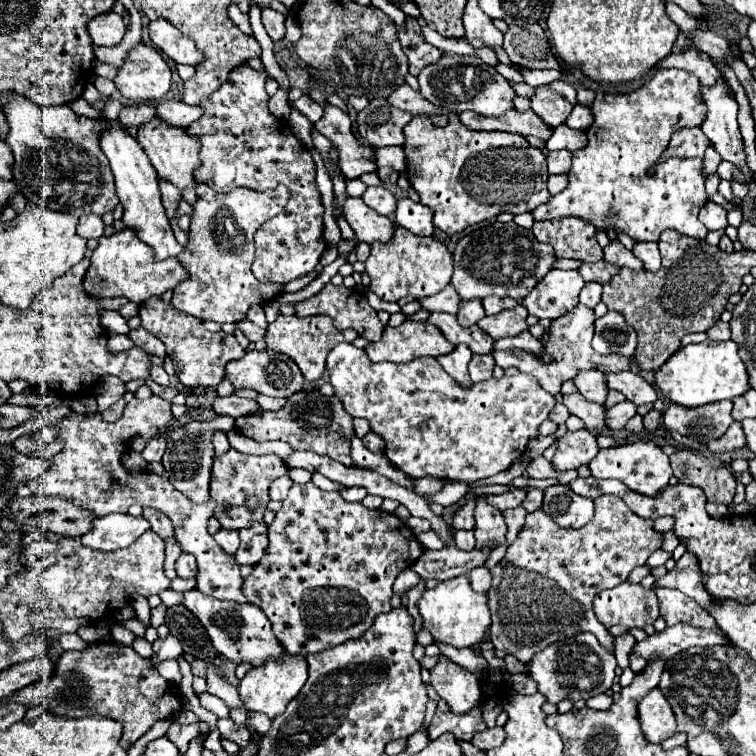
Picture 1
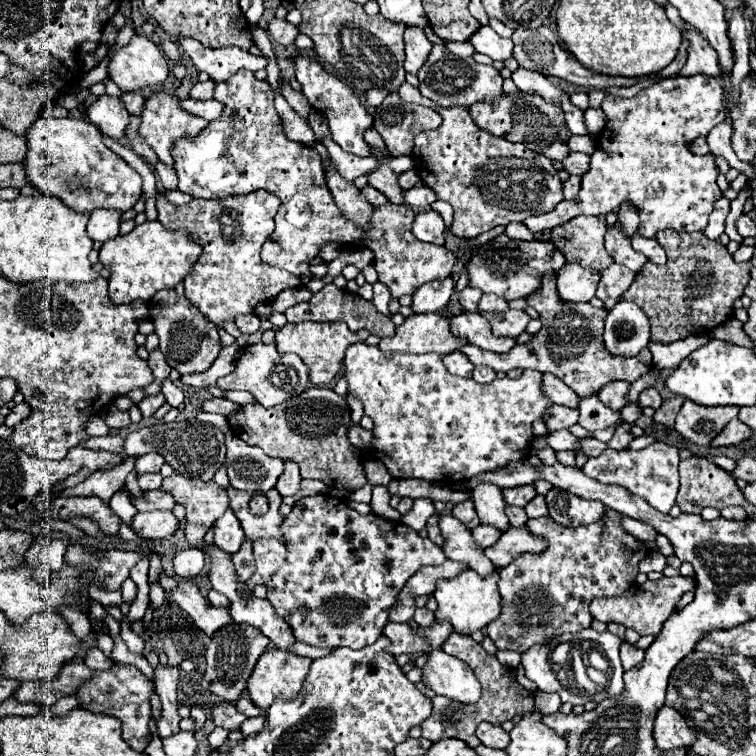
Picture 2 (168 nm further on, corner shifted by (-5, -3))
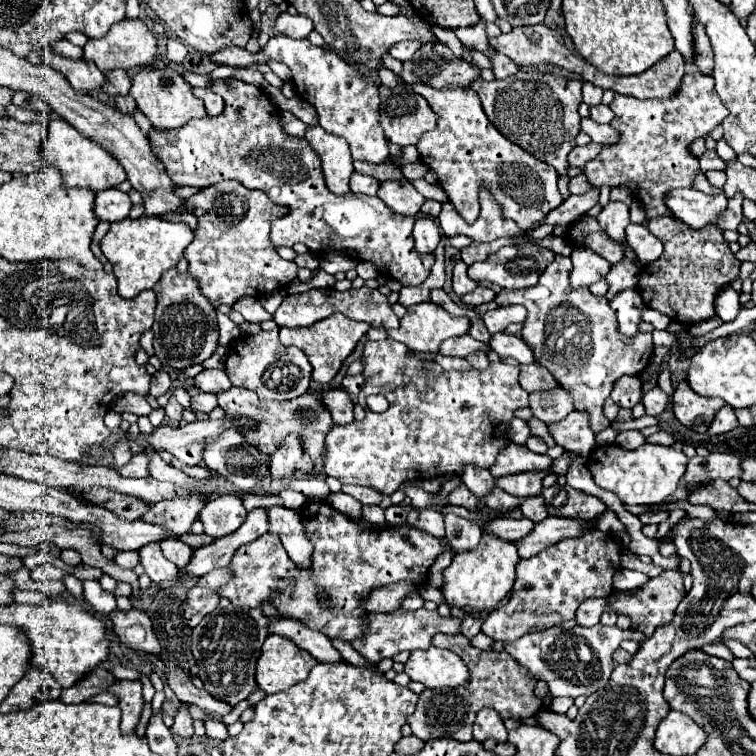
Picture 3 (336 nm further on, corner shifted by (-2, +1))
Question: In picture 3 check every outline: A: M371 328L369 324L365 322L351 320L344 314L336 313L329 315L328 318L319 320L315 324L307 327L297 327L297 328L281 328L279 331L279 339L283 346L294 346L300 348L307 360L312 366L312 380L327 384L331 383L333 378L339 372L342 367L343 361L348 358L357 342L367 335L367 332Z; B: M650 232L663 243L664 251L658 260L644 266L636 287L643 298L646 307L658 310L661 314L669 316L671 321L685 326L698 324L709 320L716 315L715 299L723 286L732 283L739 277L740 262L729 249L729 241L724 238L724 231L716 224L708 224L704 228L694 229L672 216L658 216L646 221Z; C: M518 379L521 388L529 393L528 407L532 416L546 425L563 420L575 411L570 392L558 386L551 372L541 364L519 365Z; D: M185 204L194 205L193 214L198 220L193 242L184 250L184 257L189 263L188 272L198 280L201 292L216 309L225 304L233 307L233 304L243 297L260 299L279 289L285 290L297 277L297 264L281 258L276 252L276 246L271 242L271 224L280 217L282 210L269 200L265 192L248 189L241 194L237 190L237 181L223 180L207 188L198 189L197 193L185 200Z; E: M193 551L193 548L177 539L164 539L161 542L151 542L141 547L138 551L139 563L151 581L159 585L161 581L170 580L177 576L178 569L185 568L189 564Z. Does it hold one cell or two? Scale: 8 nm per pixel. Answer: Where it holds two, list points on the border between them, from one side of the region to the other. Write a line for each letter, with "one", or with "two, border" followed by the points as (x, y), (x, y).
A: one
B: one
C: two, border (557, 385), (546, 390), (529, 393)
D: one
E: two, border (160, 542), (161, 552), (177, 569)

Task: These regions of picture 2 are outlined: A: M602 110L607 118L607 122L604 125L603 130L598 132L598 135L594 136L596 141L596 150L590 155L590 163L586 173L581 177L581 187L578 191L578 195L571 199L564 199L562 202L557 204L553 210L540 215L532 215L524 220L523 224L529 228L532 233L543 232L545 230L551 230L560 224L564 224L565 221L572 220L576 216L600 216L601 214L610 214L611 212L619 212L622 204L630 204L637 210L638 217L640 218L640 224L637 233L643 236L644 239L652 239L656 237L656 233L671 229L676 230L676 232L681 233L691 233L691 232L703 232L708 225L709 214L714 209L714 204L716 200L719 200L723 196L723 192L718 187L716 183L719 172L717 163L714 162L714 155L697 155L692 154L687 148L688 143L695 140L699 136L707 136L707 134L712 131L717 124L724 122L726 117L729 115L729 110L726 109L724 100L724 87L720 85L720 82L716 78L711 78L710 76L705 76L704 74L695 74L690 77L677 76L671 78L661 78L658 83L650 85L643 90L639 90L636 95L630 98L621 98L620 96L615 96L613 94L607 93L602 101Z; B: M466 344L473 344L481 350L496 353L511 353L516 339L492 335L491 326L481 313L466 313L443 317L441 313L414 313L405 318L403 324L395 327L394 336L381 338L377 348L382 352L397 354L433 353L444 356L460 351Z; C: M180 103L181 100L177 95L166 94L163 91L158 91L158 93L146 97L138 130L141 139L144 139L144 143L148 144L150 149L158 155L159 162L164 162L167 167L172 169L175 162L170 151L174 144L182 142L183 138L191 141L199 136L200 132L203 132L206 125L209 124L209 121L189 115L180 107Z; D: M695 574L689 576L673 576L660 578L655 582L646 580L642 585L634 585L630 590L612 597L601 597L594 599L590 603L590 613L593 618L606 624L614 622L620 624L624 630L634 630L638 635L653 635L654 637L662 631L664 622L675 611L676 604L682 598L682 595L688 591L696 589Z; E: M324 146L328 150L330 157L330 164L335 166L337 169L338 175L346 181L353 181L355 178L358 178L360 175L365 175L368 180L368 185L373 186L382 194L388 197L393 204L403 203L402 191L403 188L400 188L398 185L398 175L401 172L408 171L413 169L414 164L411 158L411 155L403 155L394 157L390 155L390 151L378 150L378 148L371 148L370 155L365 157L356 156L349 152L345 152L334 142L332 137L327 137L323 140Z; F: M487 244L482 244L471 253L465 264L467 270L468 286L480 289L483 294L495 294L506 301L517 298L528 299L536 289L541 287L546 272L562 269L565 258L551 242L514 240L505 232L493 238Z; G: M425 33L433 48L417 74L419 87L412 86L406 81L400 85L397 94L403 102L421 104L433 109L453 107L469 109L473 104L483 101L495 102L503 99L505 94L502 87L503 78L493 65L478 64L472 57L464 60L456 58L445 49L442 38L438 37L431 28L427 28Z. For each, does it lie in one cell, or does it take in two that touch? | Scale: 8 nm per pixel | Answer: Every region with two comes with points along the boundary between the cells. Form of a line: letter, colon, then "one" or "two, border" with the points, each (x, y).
A: one
B: two, border (449, 317), (449, 330), (456, 337), (463, 338), (467, 343)
C: one
D: one
E: two, border (370, 156), (373, 156), (378, 162), (364, 174)
F: one
G: two, border (419, 87), (418, 89), (438, 107)

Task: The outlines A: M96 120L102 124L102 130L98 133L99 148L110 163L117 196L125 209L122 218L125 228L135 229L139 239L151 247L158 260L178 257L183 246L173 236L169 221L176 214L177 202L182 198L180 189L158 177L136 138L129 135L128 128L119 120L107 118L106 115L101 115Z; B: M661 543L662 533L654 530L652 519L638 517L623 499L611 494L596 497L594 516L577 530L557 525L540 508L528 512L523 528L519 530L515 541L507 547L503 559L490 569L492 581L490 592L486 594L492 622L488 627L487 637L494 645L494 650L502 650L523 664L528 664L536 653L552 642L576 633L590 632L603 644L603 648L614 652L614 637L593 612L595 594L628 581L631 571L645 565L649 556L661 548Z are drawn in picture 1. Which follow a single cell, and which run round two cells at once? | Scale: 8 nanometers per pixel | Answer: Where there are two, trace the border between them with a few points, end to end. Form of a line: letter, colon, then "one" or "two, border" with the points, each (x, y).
A: two, border (158, 177), (158, 190), (166, 216), (169, 219)
B: one

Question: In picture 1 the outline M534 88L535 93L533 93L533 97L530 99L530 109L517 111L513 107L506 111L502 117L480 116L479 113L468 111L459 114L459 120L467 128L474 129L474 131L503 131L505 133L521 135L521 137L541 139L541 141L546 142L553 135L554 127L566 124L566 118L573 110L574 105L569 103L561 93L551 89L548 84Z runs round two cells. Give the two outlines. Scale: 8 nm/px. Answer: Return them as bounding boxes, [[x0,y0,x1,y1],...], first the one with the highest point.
[[531,84,574,128],[459,107,553,142]]

